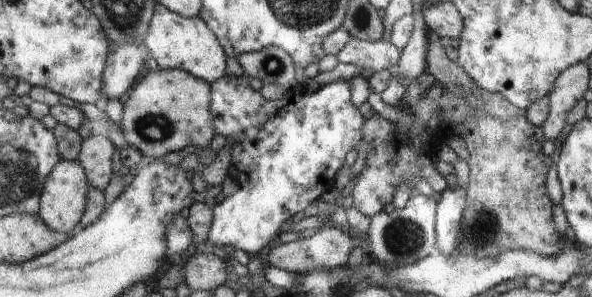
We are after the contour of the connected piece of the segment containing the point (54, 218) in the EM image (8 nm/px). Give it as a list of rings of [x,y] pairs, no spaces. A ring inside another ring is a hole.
[[[62,160],[50,174],[41,200],[41,215],[48,226],[64,234],[75,233],[89,206],[90,187],[89,175],[79,160]]]

